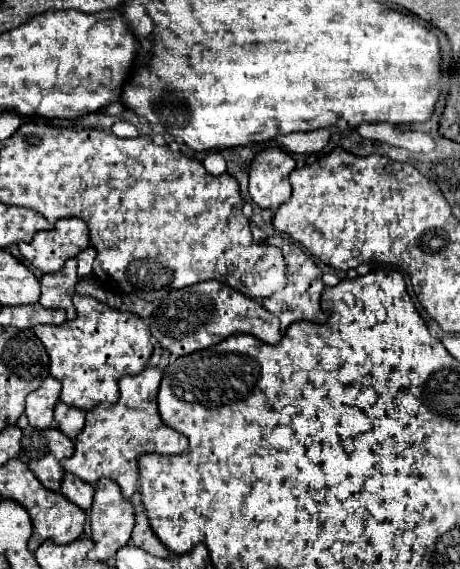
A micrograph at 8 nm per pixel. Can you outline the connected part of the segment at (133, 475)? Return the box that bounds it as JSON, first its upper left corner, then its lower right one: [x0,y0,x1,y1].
[63,365,189,497]

